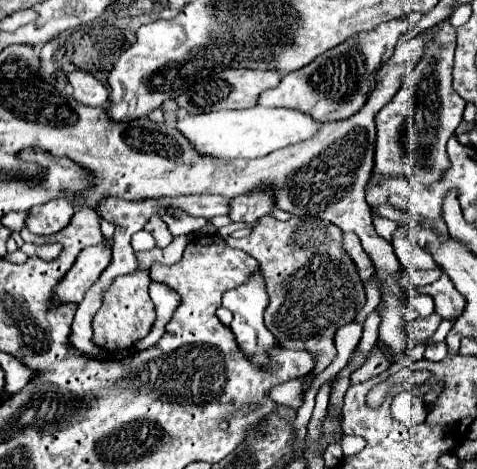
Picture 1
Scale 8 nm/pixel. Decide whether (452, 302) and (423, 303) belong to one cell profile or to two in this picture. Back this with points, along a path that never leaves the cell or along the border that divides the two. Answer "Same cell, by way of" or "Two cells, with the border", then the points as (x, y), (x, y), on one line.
Two cells, with the border (418, 292), (427, 293), (433, 297), (435, 303), (435, 315)

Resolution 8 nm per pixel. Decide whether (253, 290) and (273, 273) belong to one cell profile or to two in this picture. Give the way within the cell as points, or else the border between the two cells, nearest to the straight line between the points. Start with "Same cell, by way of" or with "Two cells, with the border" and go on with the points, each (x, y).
Two cells, with the border (260, 269), (269, 297), (269, 303), (263, 316), (264, 325), (276, 338), (277, 346)

